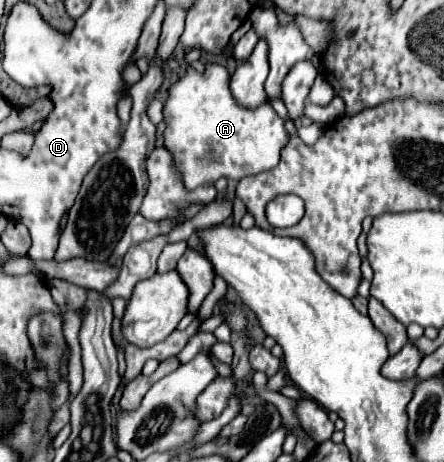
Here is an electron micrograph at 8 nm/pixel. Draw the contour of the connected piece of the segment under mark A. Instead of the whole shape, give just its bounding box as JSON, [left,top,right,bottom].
[163,63,289,191]

